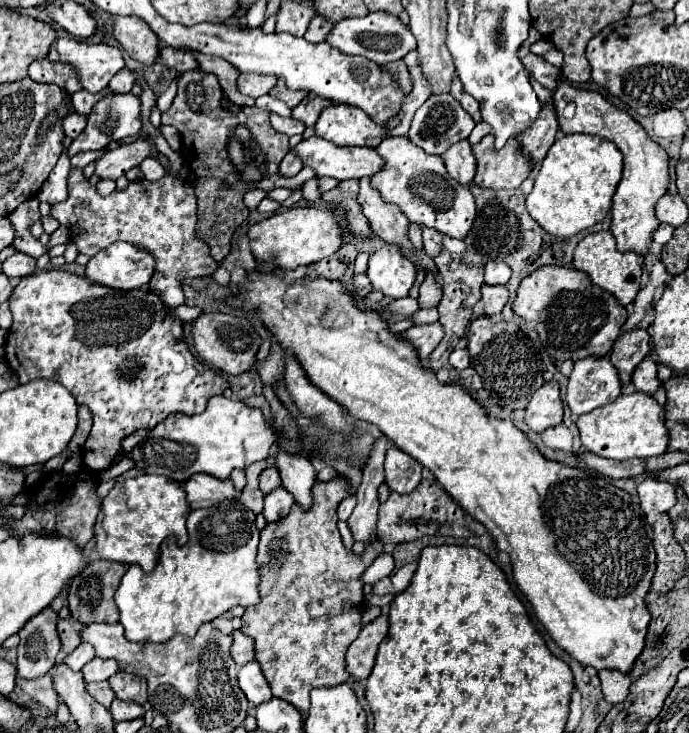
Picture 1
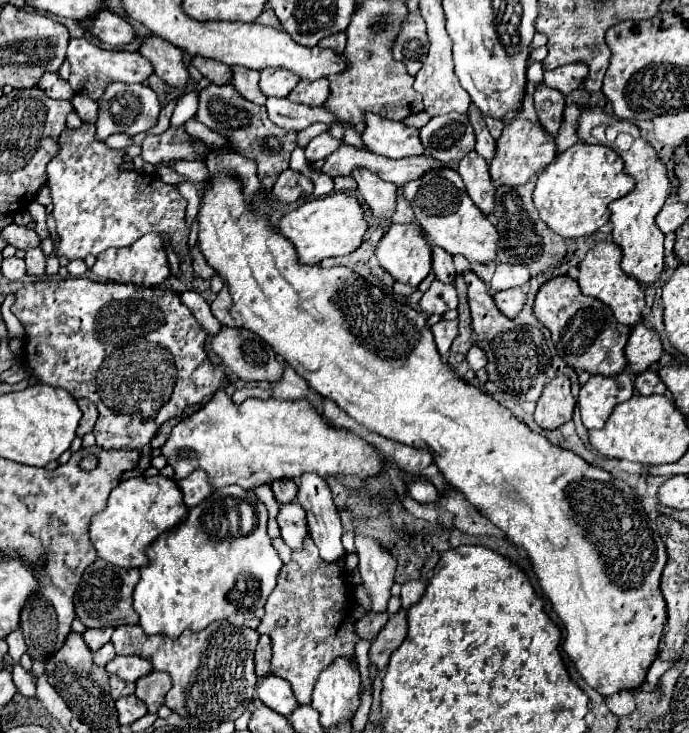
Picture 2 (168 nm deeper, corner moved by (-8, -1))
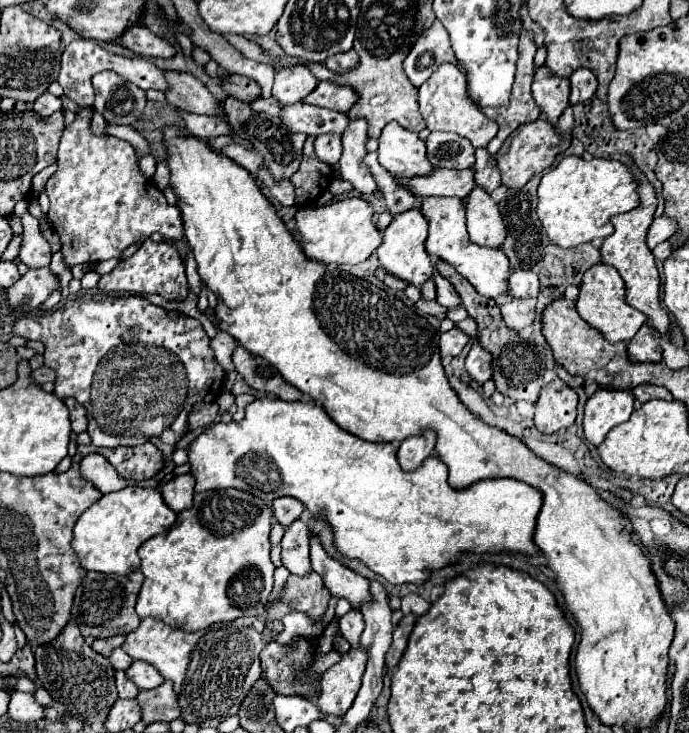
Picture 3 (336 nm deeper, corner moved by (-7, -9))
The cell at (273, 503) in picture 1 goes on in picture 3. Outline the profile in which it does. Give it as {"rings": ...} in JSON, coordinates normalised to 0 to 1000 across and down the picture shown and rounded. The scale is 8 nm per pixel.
{"rings":[[[433,708],[421,719],[415,719],[415,727],[409,735],[409,771],[424,784],[453,782],[447,738],[450,738],[450,730],[447,730],[447,716],[441,711]]]}

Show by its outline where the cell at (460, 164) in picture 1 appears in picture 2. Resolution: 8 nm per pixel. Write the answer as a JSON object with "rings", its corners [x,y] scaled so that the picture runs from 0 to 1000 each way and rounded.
{"rings":[[[692,206],[678,209],[666,220],[666,228],[663,228],[666,239],[672,241],[681,269],[704,293],[716,288],[716,274],[718,274],[718,255],[713,250],[707,228],[710,228],[707,220]]]}

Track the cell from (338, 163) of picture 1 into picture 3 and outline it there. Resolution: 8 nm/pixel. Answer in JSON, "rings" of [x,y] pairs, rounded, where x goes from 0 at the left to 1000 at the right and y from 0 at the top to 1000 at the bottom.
{"rings":[[[633,231],[624,241],[598,241],[586,244],[595,263],[604,266],[630,266],[630,269],[665,269],[673,271],[691,255],[688,231],[656,233]]]}

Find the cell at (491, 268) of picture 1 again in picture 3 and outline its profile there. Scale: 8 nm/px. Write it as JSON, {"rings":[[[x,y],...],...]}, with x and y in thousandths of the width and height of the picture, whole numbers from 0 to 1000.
{"rings":[[[746,370],[740,375],[743,405],[778,405],[784,400],[784,383],[775,370]]]}

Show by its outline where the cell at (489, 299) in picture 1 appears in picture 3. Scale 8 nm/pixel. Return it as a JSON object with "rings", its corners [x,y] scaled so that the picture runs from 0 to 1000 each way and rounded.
{"rings":[[[740,408],[726,419],[731,438],[740,449],[755,452],[766,443],[772,443],[778,432],[778,408]]]}

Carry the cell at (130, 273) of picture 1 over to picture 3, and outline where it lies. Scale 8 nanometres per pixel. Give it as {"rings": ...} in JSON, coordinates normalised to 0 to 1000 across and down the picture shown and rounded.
{"rings":[[[212,326],[194,351],[180,353],[168,362],[168,367],[157,375],[148,375],[142,394],[148,400],[163,402],[203,402],[203,400],[229,400],[241,411],[267,411],[273,402],[273,381],[270,381],[270,362],[261,345],[247,332],[226,332]]]}

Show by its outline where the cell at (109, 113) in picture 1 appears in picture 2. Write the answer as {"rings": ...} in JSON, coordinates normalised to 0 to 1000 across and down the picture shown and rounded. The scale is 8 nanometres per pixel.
{"rings":[[[161,113],[161,119],[155,119],[149,135],[144,135],[144,162],[138,168],[138,173],[141,173],[138,190],[152,192],[164,181],[181,181],[187,187],[193,187],[199,181],[210,181],[222,171],[228,171],[231,151],[234,151],[234,146],[231,146],[231,138],[228,138],[228,130],[222,121],[216,121],[210,116]]]}

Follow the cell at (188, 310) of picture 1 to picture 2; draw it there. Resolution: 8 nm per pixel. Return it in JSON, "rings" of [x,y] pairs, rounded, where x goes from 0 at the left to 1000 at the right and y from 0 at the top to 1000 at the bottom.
{"rings":[[[318,236],[318,239],[306,239],[303,247],[306,247],[306,252],[298,258],[298,269],[295,269],[295,277],[292,277],[292,285],[289,285],[289,337],[292,337],[300,359],[306,364],[312,364],[312,370],[327,381],[327,392],[321,394],[321,400],[306,413],[306,427],[329,446],[356,446],[356,449],[364,449],[367,454],[373,454],[379,462],[385,462],[396,473],[396,479],[402,484],[411,487],[414,495],[419,495],[440,517],[446,517],[451,531],[457,531],[469,542],[486,547],[507,569],[512,569],[518,577],[533,583],[536,588],[550,591],[550,593],[556,593],[562,599],[588,604],[594,610],[608,610],[608,613],[626,615],[628,632],[637,637],[637,643],[643,645],[649,659],[655,659],[663,670],[669,670],[675,675],[675,681],[687,692],[692,692],[692,697],[698,703],[704,703],[718,719],[724,719],[745,744],[762,749],[765,763],[768,763],[768,768],[774,774],[774,782],[782,790],[788,812],[800,820],[803,834],[808,836],[808,842],[814,844],[814,850],[817,850],[817,855],[823,861],[823,866],[817,872],[817,888],[835,905],[835,910],[843,918],[843,924],[852,932],[858,932],[858,937],[866,940],[878,951],[890,948],[896,943],[904,943],[904,940],[910,940],[910,943],[925,940],[936,929],[939,913],[954,899],[956,874],[959,874],[959,866],[962,866],[962,850],[968,844],[965,817],[962,817],[959,804],[956,804],[959,779],[962,779],[965,765],[968,765],[965,741],[962,741],[962,716],[956,711],[942,708],[942,703],[936,700],[925,673],[907,656],[893,653],[881,643],[849,632],[835,618],[800,607],[788,593],[774,591],[739,558],[727,555],[713,539],[707,539],[707,536],[695,533],[689,525],[681,525],[672,517],[660,514],[657,506],[637,487],[637,479],[634,479],[631,465],[628,465],[628,454],[617,443],[620,430],[597,422],[594,416],[579,413],[573,405],[559,402],[553,394],[547,394],[544,389],[533,386],[524,375],[518,375],[515,370],[509,370],[504,364],[489,364],[486,362],[480,367],[469,367],[466,362],[437,362],[431,356],[425,332],[417,329],[411,321],[399,318],[385,296],[370,293],[361,285],[361,280],[353,271],[350,252],[347,252],[347,247],[338,239]]]}

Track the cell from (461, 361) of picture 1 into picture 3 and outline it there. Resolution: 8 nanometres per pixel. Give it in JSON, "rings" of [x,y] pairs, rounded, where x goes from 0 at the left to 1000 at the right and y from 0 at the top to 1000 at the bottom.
{"rings":[[[685,468],[685,476],[676,487],[676,506],[697,525],[714,517],[714,484],[705,476],[700,476],[697,468]]]}

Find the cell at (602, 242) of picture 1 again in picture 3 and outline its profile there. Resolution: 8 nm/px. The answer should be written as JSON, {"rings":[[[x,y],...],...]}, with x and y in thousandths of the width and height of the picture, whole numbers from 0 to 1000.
{"rings":[[[865,359],[848,372],[848,381],[842,389],[842,402],[836,408],[836,422],[839,422],[842,432],[851,441],[856,441],[859,446],[865,446],[874,457],[880,457],[880,462],[885,468],[897,468],[897,465],[911,468],[926,454],[926,449],[938,441],[938,430],[929,427],[926,422],[914,419],[906,405],[909,405],[906,383],[897,375],[897,370],[877,359]]]}

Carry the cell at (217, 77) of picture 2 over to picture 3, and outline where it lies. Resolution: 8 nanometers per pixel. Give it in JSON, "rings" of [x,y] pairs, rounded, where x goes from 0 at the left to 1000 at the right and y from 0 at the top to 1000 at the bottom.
{"rings":[[[334,102],[334,108],[325,108],[325,119],[328,119],[331,130],[337,130],[354,141],[363,141],[372,132],[380,132],[377,116],[369,108],[360,108],[351,102]]]}

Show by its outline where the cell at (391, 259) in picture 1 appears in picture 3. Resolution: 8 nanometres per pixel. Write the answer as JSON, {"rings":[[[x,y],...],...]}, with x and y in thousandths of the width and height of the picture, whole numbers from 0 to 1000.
{"rings":[[[598,282],[595,288],[586,288],[581,293],[575,293],[569,299],[569,304],[563,307],[563,312],[557,315],[557,332],[549,337],[546,348],[552,353],[552,362],[566,372],[575,375],[604,392],[612,392],[630,372],[624,348],[615,340],[615,329],[618,329],[618,296],[612,293],[610,282]]]}

